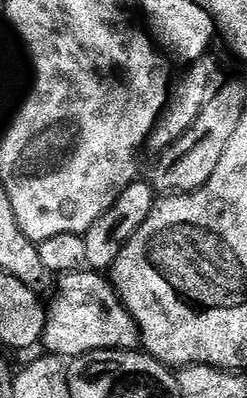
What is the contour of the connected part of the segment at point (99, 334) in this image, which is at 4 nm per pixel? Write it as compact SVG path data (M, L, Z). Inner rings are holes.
M87 267L65 273L60 286L47 306L48 322L44 328L43 348L61 359L81 357L103 349L141 348L140 329L130 311L124 306L115 285L103 272Z

